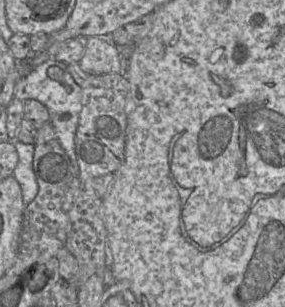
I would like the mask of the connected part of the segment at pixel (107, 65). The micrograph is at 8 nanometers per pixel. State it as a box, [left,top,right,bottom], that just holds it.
[79,36,122,76]

